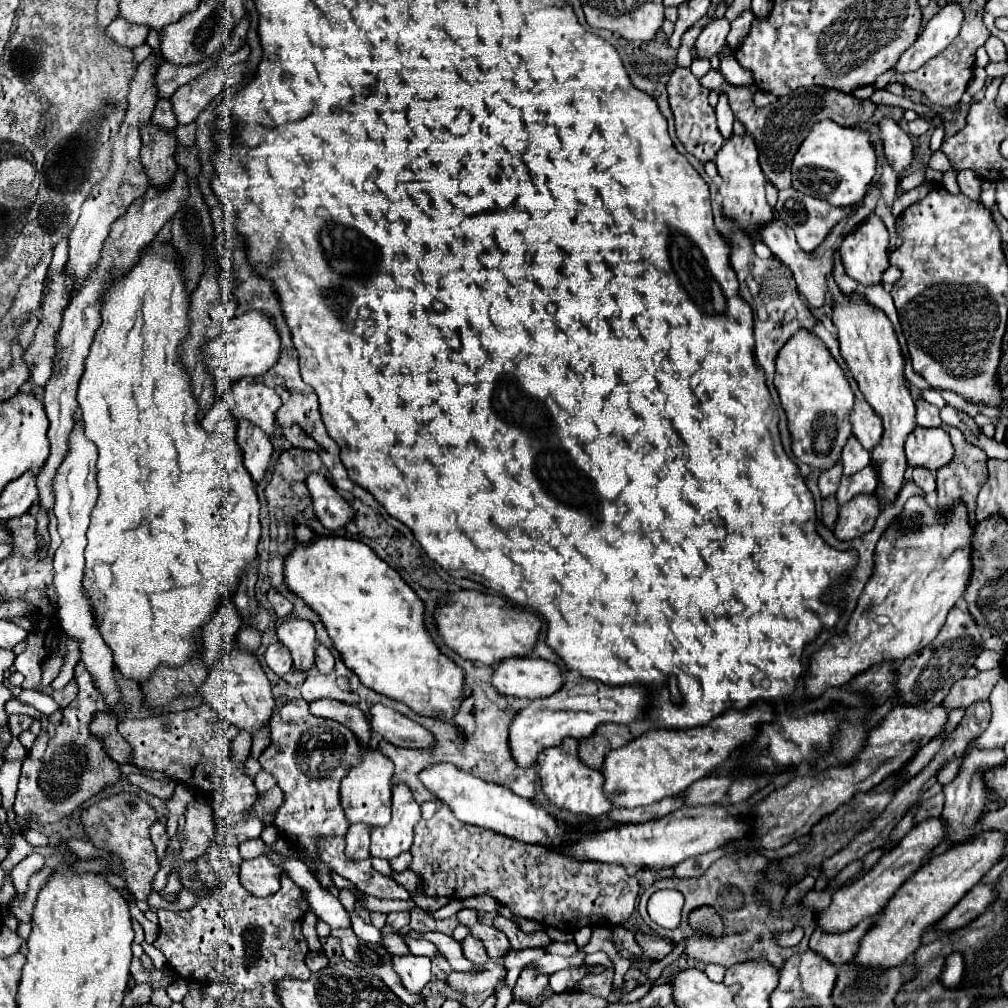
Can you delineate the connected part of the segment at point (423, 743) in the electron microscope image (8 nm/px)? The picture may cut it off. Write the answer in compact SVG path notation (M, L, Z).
M375 704L369 710L369 718L371 718L371 726L373 726L371 730L379 738L383 738L395 746L415 748L415 750L433 750L437 744L433 734L425 726L413 722L411 718L407 718L383 704Z

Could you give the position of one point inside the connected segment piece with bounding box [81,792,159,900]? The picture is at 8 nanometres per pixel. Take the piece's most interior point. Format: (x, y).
(120, 824)

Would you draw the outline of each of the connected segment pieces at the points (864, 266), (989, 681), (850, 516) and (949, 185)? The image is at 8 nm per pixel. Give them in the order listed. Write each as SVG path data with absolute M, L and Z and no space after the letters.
M877 214L865 218L839 246L841 262L847 274L861 284L879 284L887 260L889 234Z
M1001 666L987 672L979 672L975 678L961 678L953 684L943 704L947 708L959 708L959 706L971 706L977 700L987 700L991 690L1001 678L1003 678Z
M857 494L849 502L845 502L839 510L839 518L835 524L835 536L839 540L851 540L875 526L879 516L879 500L875 494Z
M951 167L948 171L943 174L942 185L949 190L952 194L960 193L960 188L958 186L957 180L957 170Z

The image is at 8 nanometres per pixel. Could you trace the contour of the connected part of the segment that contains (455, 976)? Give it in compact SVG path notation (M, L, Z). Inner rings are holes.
M487 960L479 972L449 972L447 984L459 994L483 994L493 992L497 984L507 976L507 968L495 960Z

